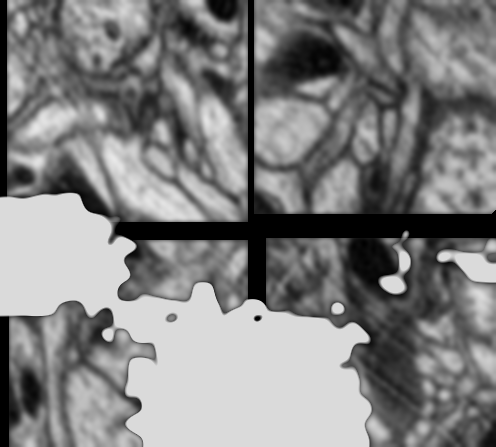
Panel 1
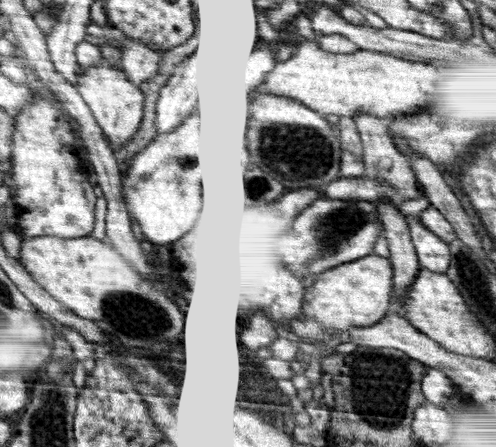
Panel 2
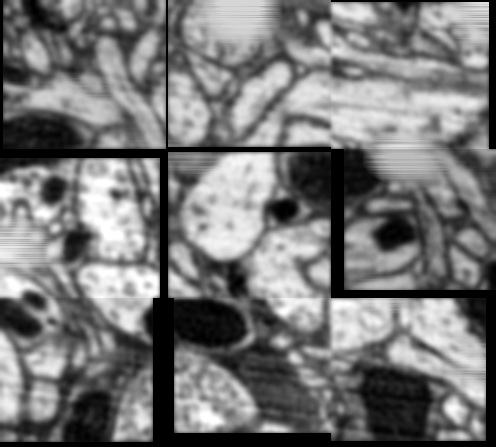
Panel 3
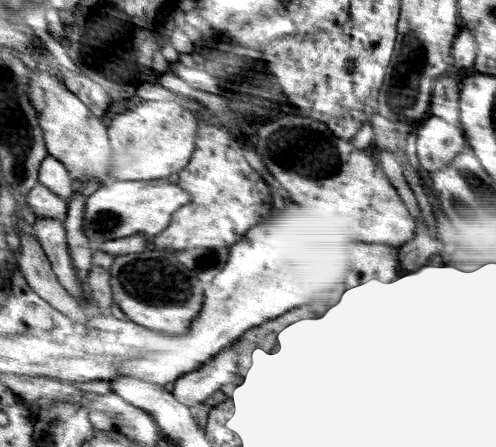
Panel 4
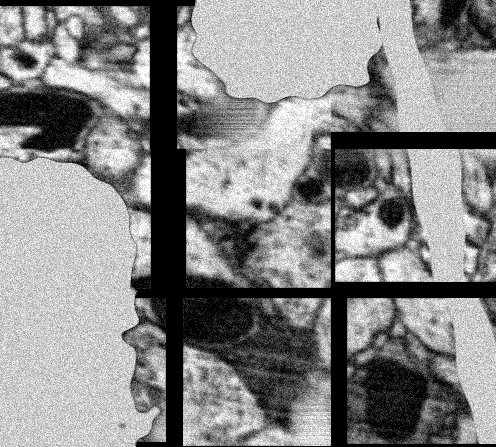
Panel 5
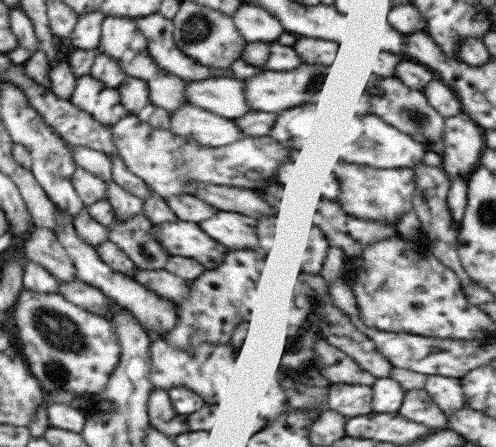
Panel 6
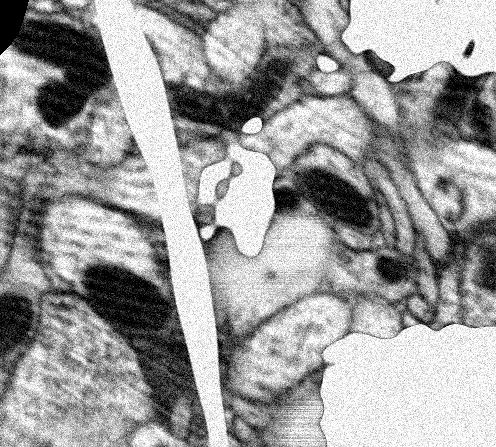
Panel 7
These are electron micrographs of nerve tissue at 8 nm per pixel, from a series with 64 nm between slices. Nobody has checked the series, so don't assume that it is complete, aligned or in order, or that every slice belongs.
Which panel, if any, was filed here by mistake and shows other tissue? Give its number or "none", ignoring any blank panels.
6

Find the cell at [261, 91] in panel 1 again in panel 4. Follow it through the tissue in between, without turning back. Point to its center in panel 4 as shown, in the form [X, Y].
[121, 208]

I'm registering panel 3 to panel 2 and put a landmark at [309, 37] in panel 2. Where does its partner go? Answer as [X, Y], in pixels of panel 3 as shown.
[320, 56]

